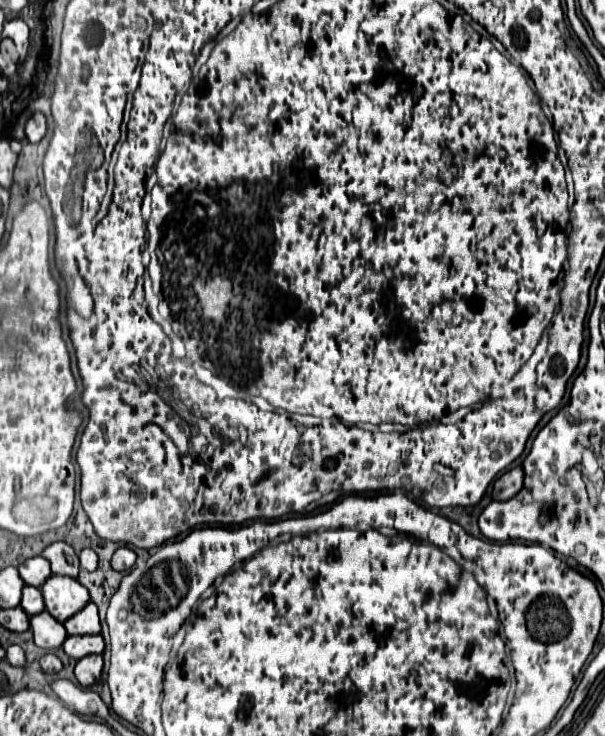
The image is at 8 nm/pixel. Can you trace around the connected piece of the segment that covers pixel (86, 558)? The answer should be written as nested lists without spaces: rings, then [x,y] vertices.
[[[82,549],[80,551],[80,567],[86,569],[86,571],[96,571],[98,555],[92,549]]]

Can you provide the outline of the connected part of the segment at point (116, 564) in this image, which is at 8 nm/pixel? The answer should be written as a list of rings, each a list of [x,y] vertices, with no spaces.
[[[120,547],[112,557],[112,567],[116,571],[128,571],[128,569],[132,569],[134,561],[136,561],[136,553],[128,547]]]

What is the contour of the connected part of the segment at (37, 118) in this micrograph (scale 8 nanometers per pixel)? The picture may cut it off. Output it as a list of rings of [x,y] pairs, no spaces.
[[[34,115],[28,123],[26,123],[26,137],[30,143],[38,143],[42,141],[46,135],[46,119],[44,115]]]

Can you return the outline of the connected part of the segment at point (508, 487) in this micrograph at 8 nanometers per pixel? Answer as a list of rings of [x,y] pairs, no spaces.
[[[514,467],[514,469],[506,471],[500,479],[496,479],[492,497],[498,501],[514,497],[522,489],[522,485],[524,485],[524,471],[522,471],[522,467]]]

